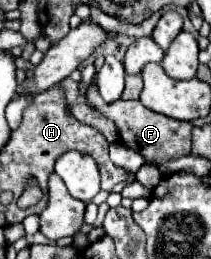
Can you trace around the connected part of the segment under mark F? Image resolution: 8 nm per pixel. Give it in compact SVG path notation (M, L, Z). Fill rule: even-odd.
M95 81L87 89L87 103L95 111L105 115L109 121L113 121L113 125L117 127L117 133L119 133L119 141L125 147L137 151L139 155L143 155L153 165L169 163L169 159L173 161L173 159L185 157L191 151L193 123L177 121L177 119L171 119L171 117L163 117L161 113L155 113L155 111L149 111L147 107L143 107L141 101L115 101L115 103L107 105L101 95L99 95L99 89L97 89Z

